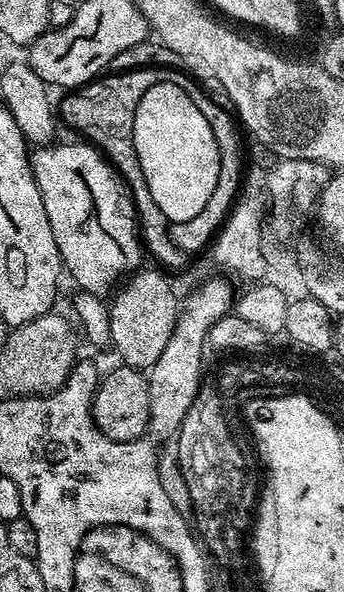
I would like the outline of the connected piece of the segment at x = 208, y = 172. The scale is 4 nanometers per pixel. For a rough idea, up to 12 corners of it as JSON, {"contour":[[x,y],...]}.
{"contour":[[158,83],[134,147],[169,223],[210,203],[220,152],[182,88]]}

